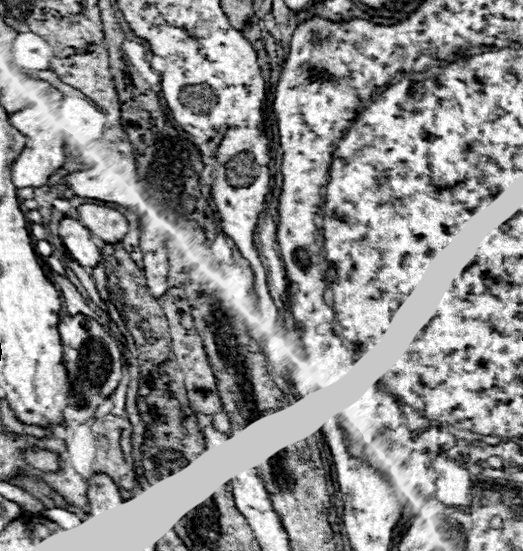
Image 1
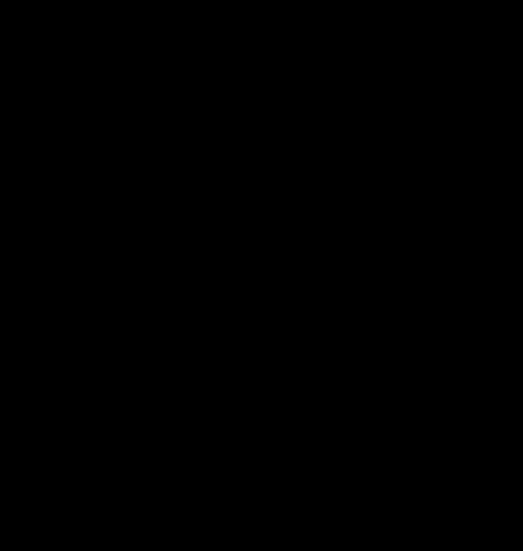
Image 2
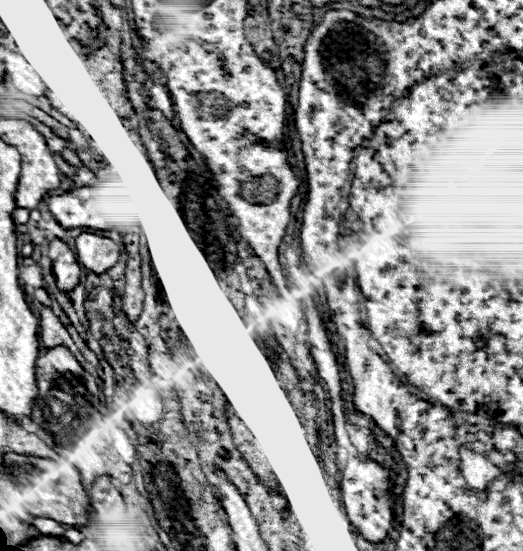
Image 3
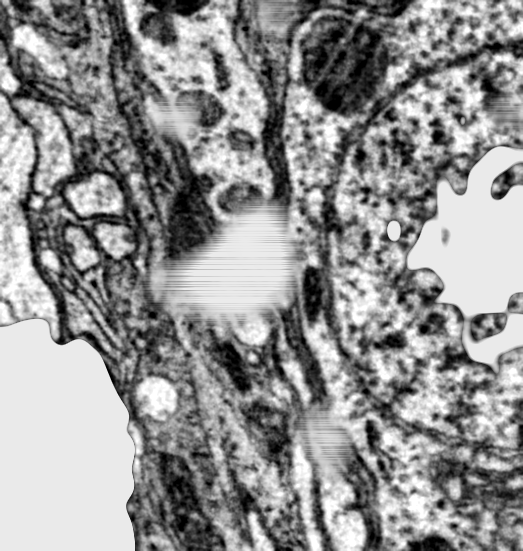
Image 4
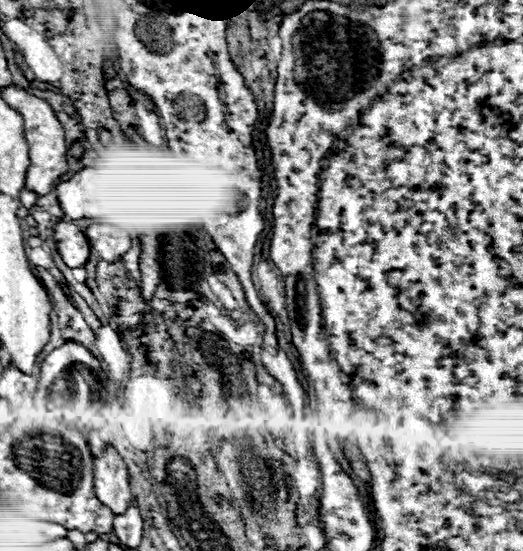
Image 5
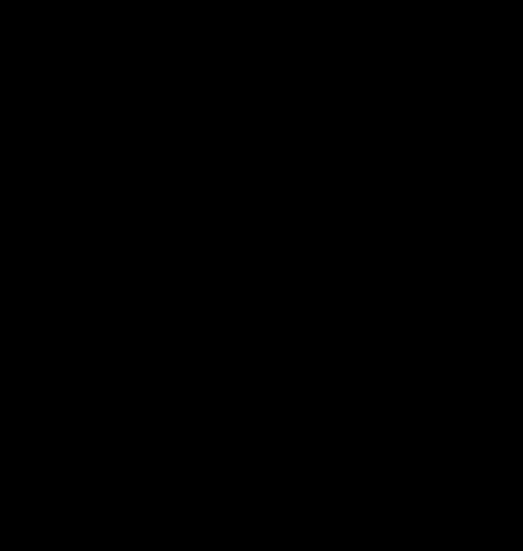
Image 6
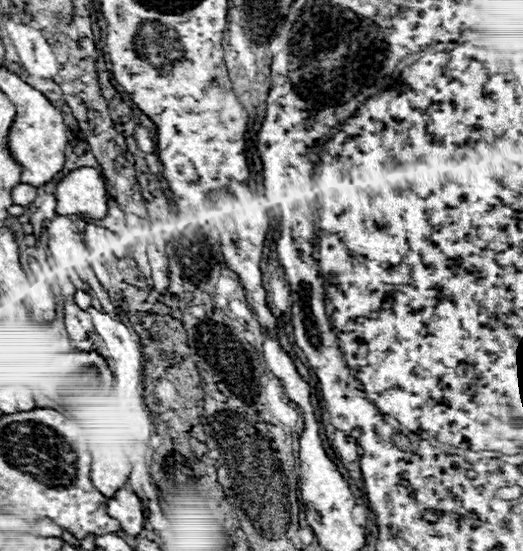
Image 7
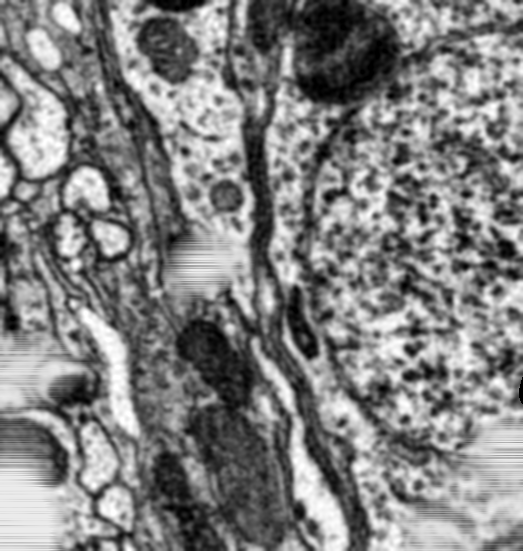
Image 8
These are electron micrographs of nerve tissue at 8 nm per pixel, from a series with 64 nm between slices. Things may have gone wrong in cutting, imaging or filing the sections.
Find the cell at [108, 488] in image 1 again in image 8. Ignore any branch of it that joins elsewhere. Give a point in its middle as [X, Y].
[102, 468]

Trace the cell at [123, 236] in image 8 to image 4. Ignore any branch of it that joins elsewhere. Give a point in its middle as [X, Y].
[119, 241]

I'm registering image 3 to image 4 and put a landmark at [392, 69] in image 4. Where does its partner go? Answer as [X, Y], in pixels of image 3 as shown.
[401, 66]

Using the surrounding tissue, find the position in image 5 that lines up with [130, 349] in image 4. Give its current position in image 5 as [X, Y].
[123, 349]

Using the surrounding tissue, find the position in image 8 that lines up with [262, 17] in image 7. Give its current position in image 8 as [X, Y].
[269, 15]

